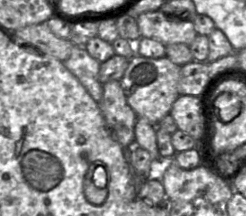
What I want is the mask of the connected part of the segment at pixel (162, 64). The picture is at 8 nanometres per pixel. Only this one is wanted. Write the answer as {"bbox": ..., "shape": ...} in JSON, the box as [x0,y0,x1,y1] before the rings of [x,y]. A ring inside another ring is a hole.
{"bbox":[119,55,181,125],"shape":[[[135,55],[129,58],[128,66],[119,80],[126,100],[137,117],[146,118],[157,125],[163,117],[170,114],[171,107],[179,97],[179,79],[181,66],[173,63],[166,55],[160,58],[148,58]]]}

